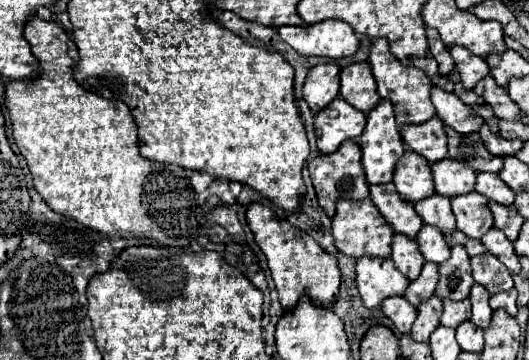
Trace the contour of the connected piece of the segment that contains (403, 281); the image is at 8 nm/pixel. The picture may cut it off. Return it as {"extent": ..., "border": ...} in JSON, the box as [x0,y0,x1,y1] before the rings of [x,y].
{"extent":[356,257,408,307],"border":[[[362,257],[356,263],[356,285],[364,307],[378,307],[384,299],[404,295],[408,279],[394,267],[390,259]]]}

